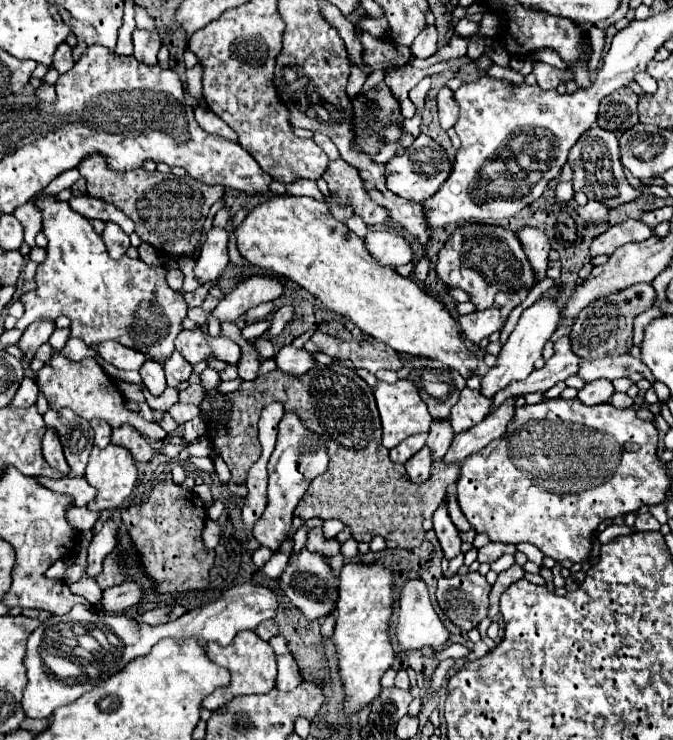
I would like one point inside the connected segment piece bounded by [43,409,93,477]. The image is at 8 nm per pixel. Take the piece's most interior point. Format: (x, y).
(76, 434)

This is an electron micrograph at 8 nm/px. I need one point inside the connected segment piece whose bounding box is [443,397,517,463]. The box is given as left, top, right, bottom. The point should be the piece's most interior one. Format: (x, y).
(464, 444)

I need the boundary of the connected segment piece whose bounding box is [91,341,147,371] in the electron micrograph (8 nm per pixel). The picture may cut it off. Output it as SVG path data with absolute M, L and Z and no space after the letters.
M105 341L101 345L91 345L97 355L101 355L107 363L115 365L117 369L125 369L125 371L131 371L131 369L139 369L147 359L145 355L141 355L139 351L135 349L129 349L129 347L123 347L121 343L117 341Z

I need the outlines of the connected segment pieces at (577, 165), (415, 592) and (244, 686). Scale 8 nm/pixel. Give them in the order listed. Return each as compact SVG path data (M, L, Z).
M591 127L587 133L583 133L577 141L577 145L573 145L567 163L573 169L573 187L575 191L583 191L589 199L597 199L599 203L607 205L609 209L621 205L621 203L629 203L635 201L641 191L637 191L635 187L629 185L629 181L623 175L623 167L619 161L619 143L617 137L601 127Z
M411 579L401 591L397 639L403 649L441 649L449 641L449 631L431 605L423 581Z
M241 631L241 633L237 633L233 643L227 645L227 647L217 645L215 641L213 643L205 643L205 651L207 651L207 655L211 657L213 663L217 663L217 665L221 665L221 667L231 671L231 685L215 689L213 695L205 697L203 699L203 707L205 709L217 711L217 709L221 709L225 703L229 703L237 695L269 693L271 689L275 689L275 677L277 677L275 653L273 653L271 645L267 641L263 641L255 631Z

